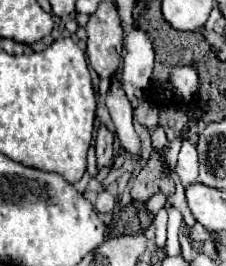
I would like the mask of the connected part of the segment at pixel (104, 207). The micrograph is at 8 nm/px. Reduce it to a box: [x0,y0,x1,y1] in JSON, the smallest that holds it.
[94,191,116,213]

